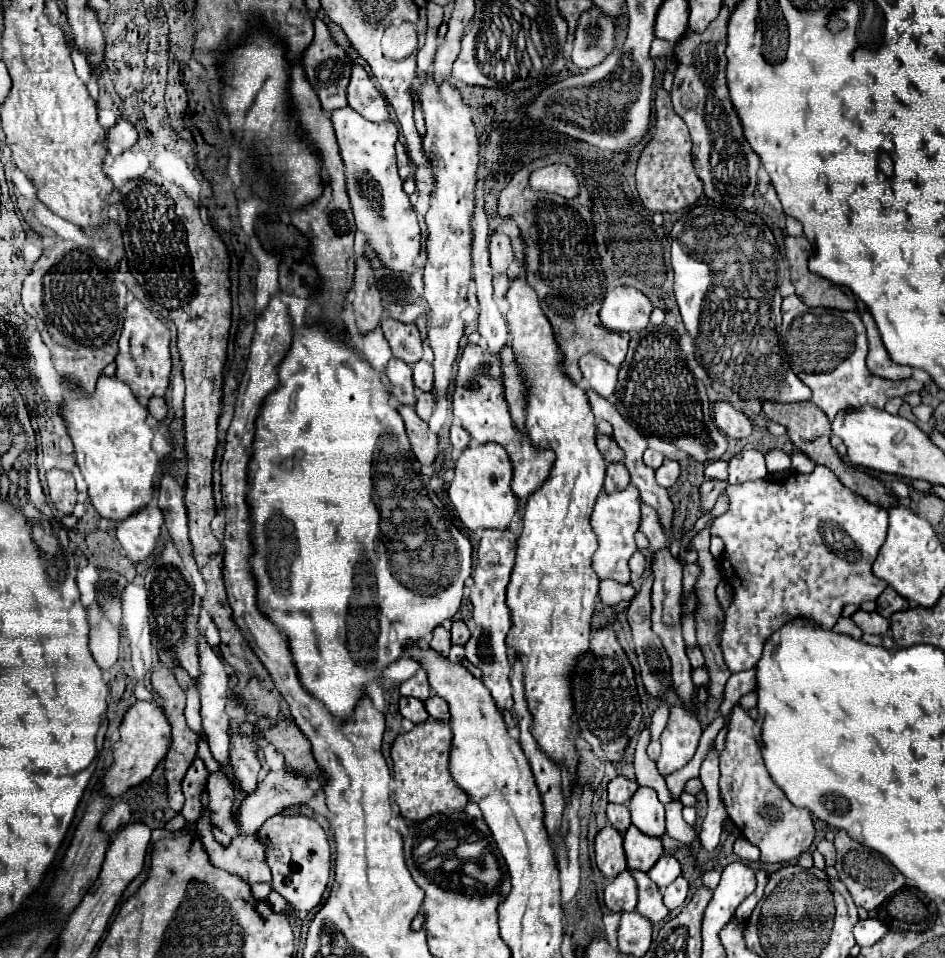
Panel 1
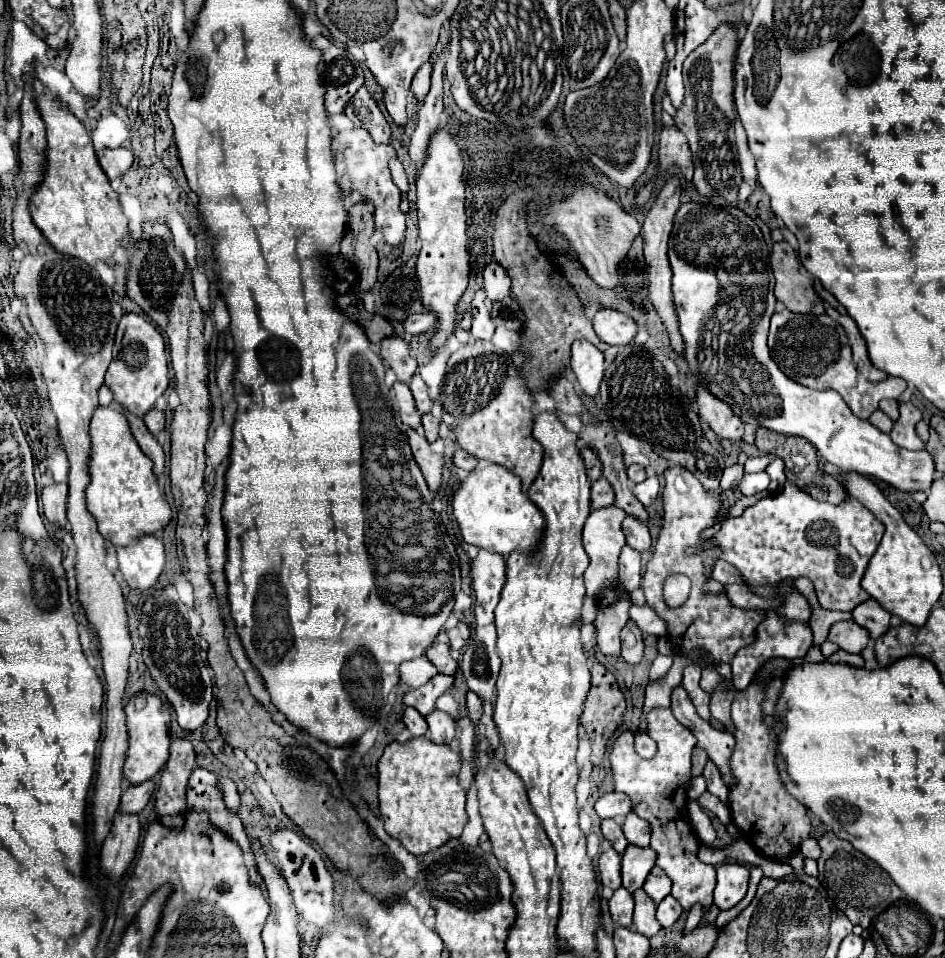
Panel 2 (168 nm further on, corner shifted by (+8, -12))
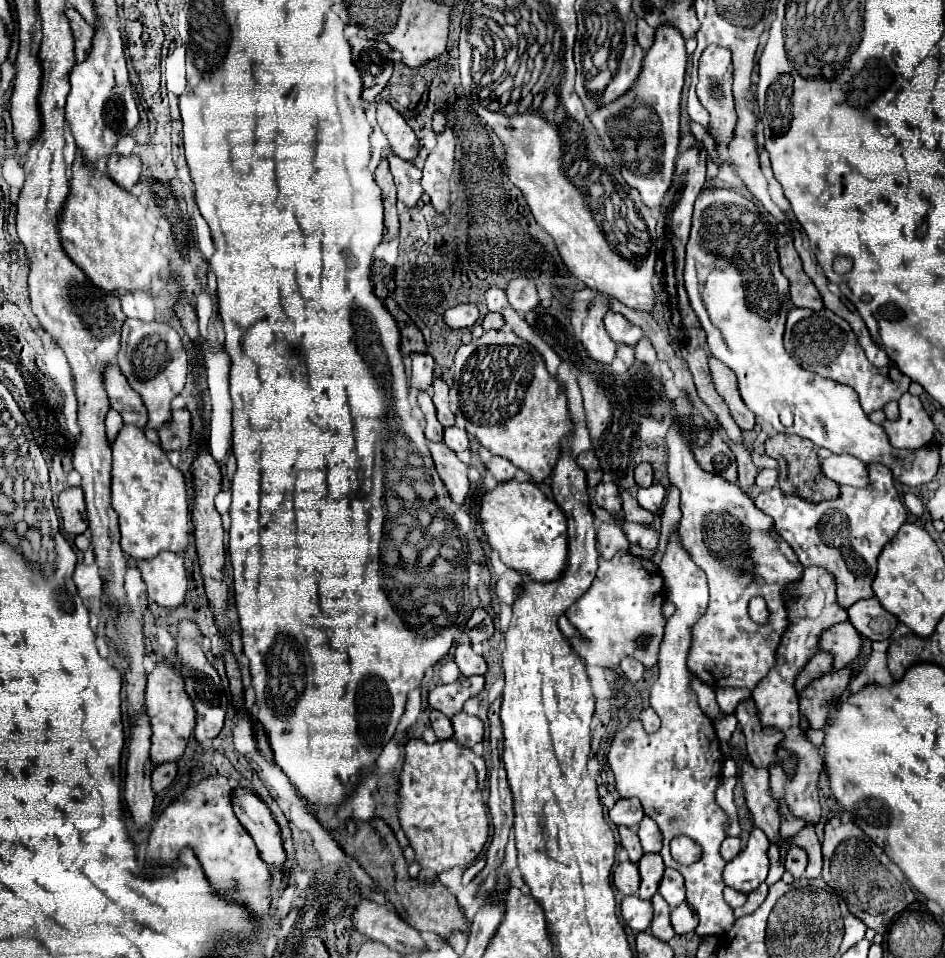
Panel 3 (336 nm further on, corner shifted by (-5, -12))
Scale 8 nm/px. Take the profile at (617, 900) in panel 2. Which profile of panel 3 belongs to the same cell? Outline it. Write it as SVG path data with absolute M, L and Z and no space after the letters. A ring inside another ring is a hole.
M625 896L621 902L621 916L631 930L641 932L651 924L653 906L649 900L641 900L639 896Z

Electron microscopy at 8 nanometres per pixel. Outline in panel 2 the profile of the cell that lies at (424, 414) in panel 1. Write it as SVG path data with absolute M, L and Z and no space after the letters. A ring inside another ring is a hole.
M432 414L422 416L422 426L424 426L424 436L428 438L428 442L436 442L438 436L438 428L440 428L440 420L434 418Z

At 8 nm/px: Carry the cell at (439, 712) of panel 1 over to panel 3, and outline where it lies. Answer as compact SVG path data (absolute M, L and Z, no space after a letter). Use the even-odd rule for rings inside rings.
M457 712L451 718L451 724L453 724L453 738L461 746L473 748L477 742L483 740L483 722L477 716Z

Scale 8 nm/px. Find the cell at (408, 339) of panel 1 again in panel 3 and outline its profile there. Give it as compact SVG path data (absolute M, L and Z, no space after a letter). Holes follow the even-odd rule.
M411 352L411 386L427 390L433 380L433 358L423 352Z

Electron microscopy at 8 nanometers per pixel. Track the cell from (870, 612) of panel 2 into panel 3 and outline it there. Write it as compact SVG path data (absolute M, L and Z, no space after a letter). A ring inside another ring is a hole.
M877 598L859 600L847 612L849 622L869 640L889 640L899 624L897 616L887 612Z

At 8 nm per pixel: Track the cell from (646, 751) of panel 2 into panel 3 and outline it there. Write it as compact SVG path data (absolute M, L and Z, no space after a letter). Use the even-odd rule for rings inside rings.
M645 708L645 710L641 710L641 714L639 714L639 720L643 722L643 726L645 726L645 730L649 732L649 734L653 734L653 732L657 732L657 728L659 728L659 716L651 710L651 708Z

